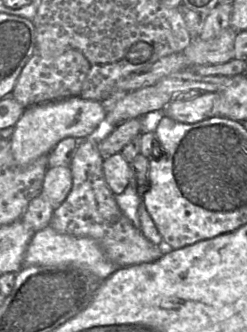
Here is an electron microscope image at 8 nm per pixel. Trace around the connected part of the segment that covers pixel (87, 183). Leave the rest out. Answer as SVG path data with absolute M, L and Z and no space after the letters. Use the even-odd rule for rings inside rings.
M95 134L79 141L76 153L71 161L72 189L63 203L54 209L50 226L61 234L75 237L90 237L98 242L106 257L118 267L154 262L165 252L163 244L156 245L148 240L142 231L119 208L115 193L110 189L103 171L105 157L100 153Z

